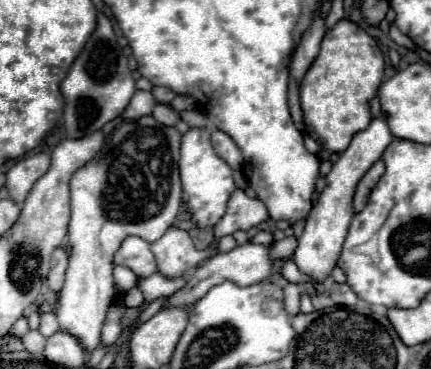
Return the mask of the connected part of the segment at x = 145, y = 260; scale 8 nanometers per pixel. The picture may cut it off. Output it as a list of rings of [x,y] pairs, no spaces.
[[[127,236],[121,242],[119,250],[115,252],[113,262],[131,268],[135,272],[137,280],[143,280],[143,278],[157,272],[155,256],[153,256],[153,252],[149,248],[149,242],[141,240],[139,236]]]

